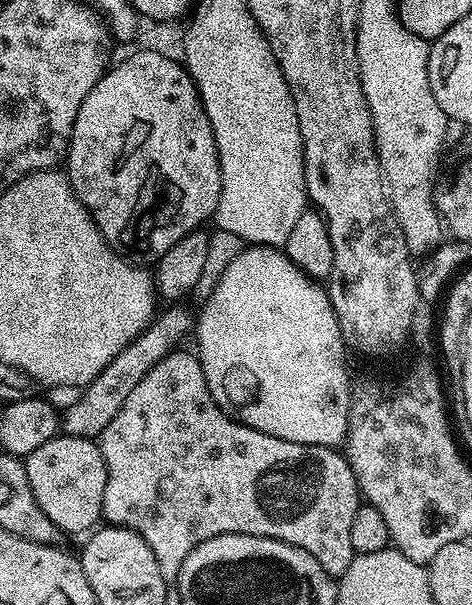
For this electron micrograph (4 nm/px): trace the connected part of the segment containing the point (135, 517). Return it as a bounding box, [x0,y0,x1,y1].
[60,310,360,584]

